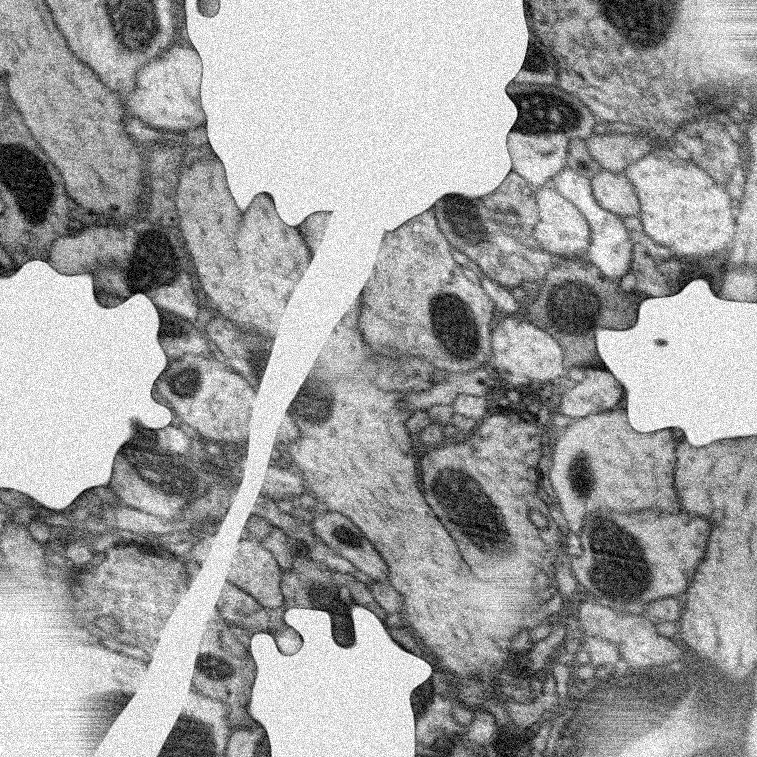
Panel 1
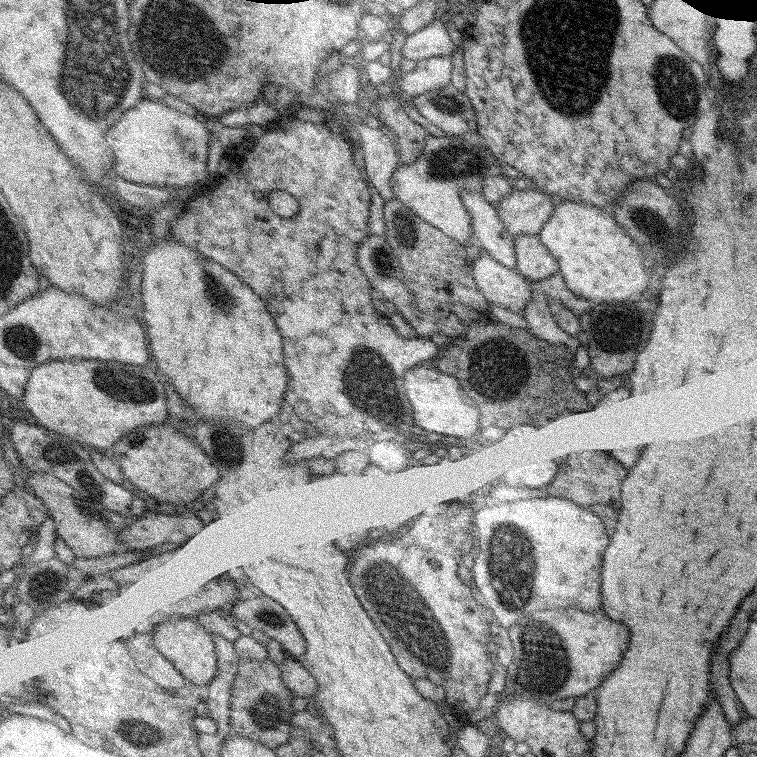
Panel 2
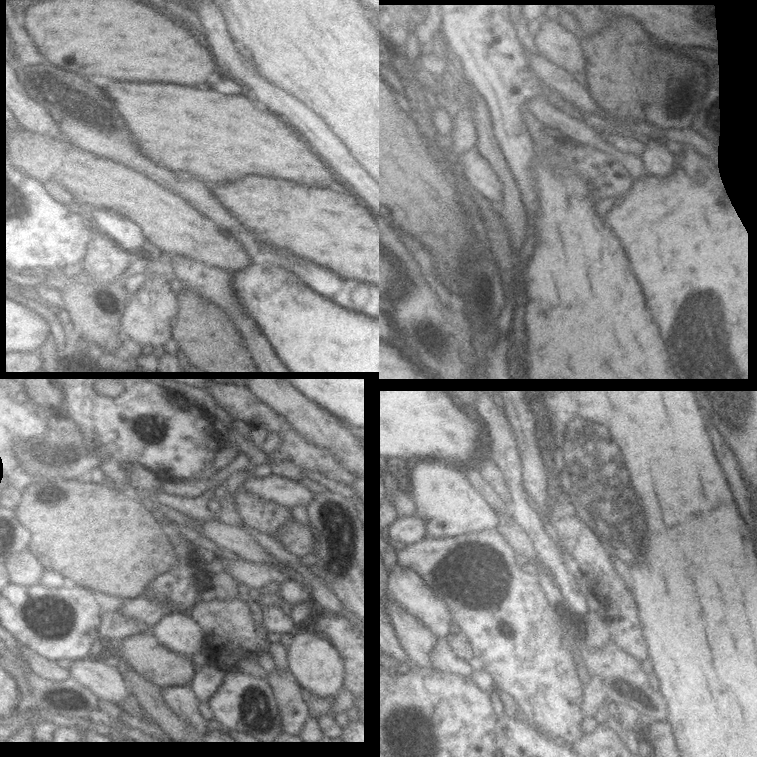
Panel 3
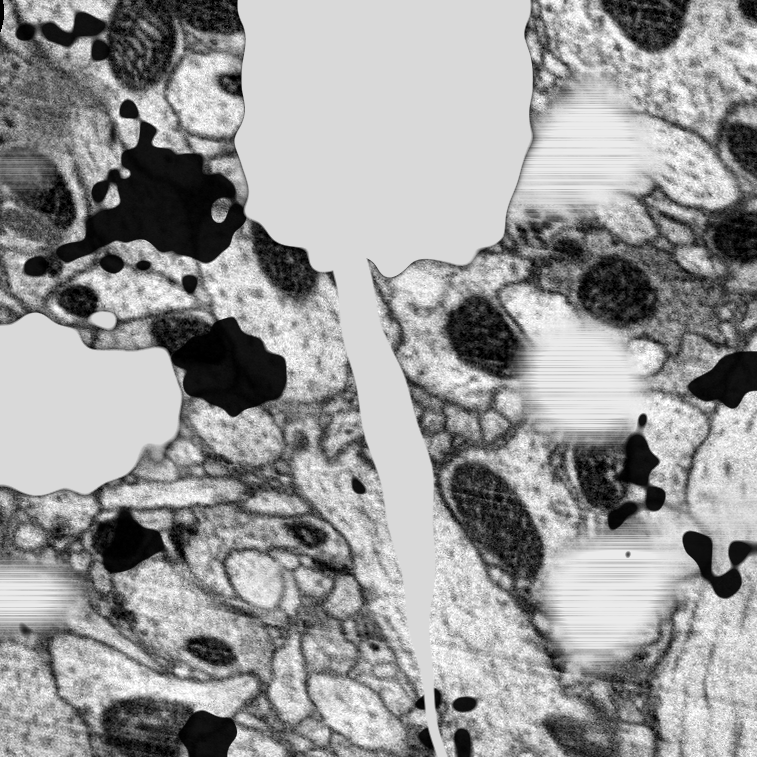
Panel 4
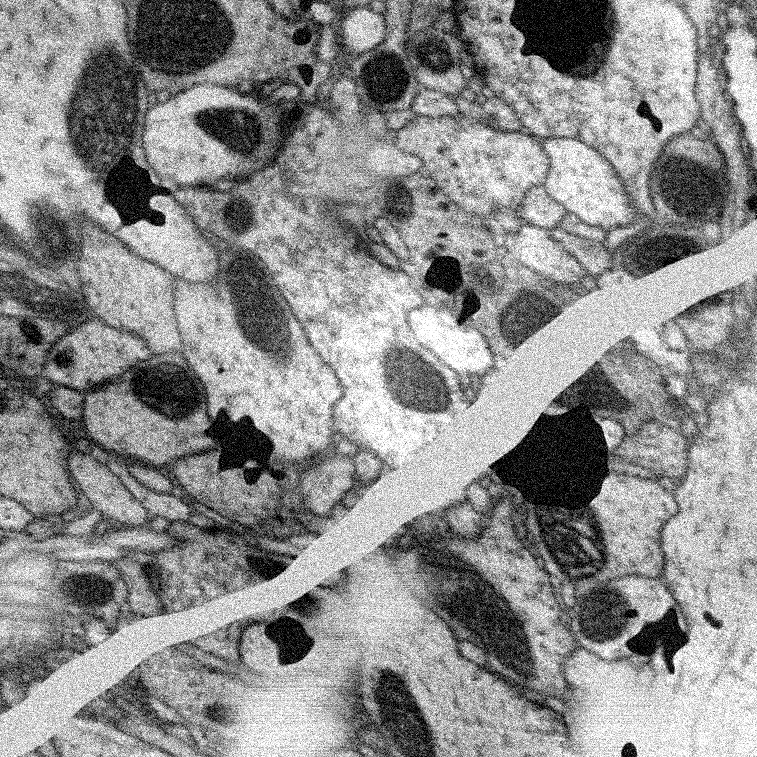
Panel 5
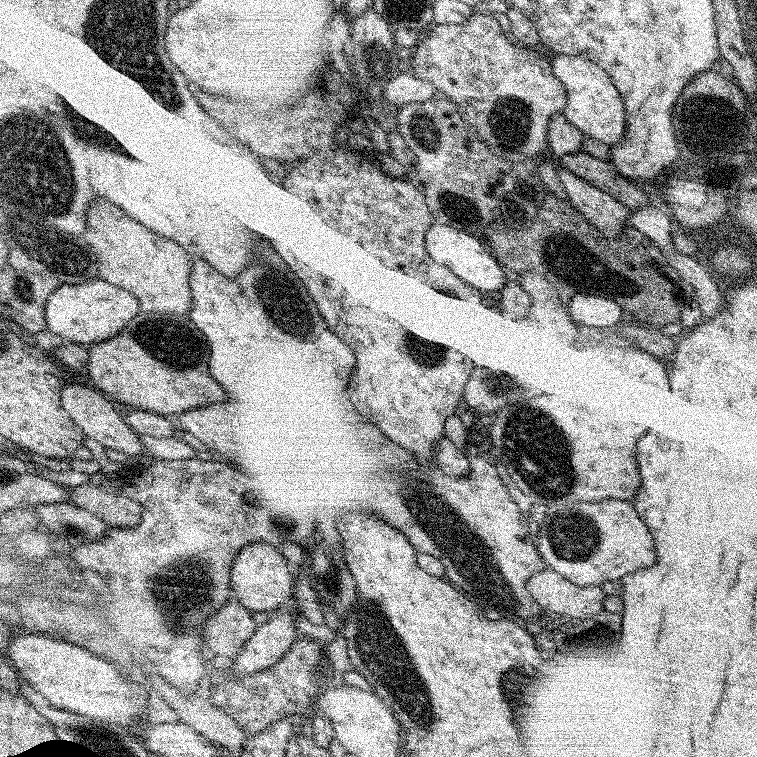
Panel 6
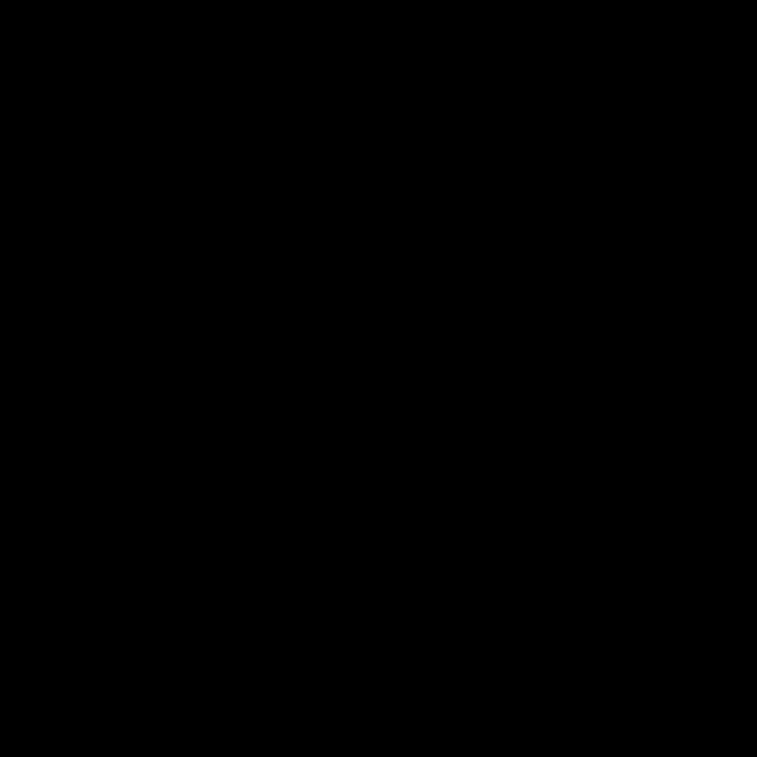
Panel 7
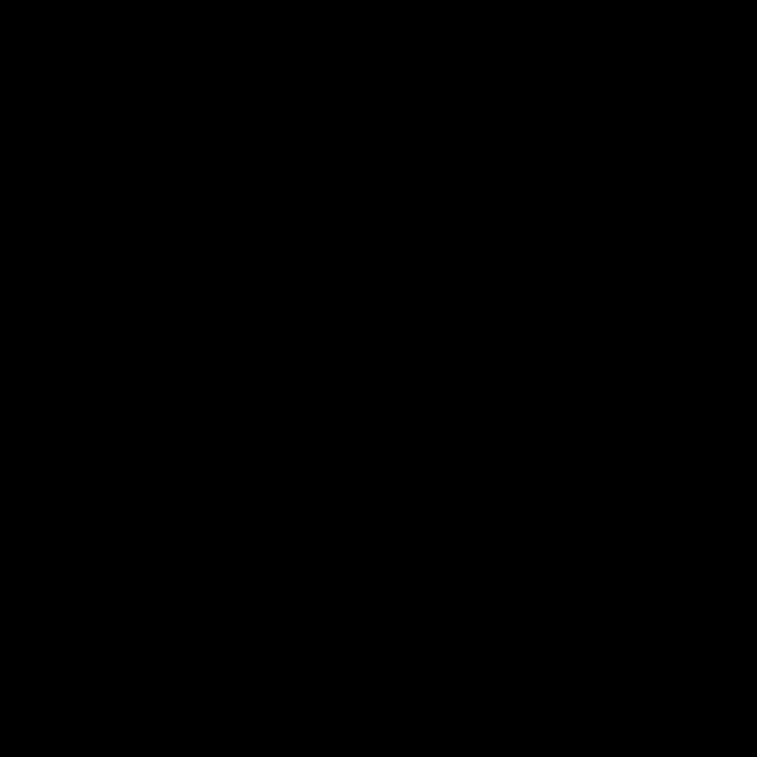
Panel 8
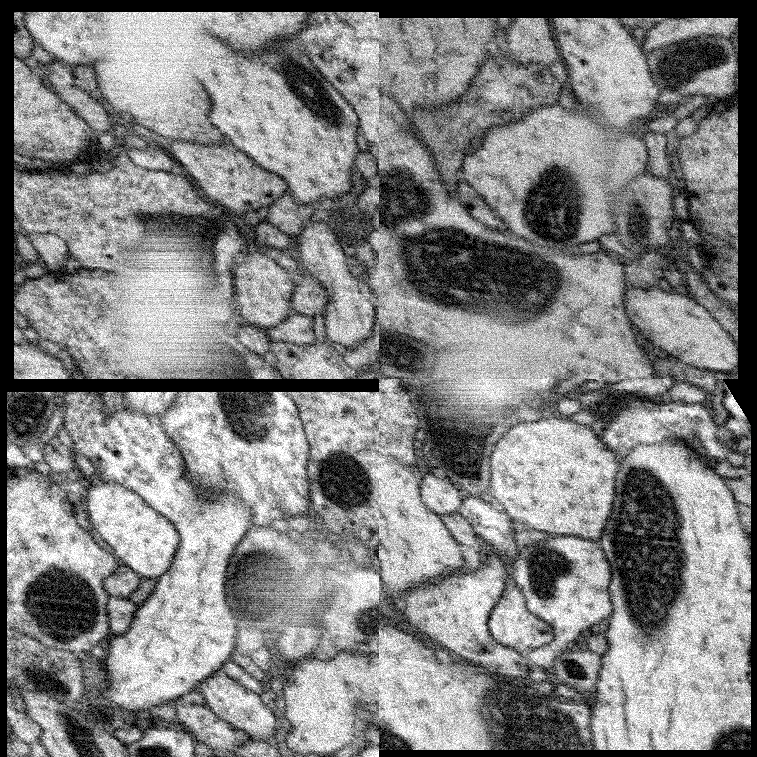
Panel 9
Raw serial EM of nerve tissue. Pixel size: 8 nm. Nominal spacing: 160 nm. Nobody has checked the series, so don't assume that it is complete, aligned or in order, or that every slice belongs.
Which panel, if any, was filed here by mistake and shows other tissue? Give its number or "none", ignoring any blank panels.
3

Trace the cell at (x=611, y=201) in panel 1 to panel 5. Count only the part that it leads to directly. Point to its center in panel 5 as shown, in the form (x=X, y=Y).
(x=540, y=209)

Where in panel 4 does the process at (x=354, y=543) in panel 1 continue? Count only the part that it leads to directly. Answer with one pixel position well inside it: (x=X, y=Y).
(x=218, y=531)

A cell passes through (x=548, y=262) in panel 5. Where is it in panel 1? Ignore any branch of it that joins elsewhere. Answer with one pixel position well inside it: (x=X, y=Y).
(x=565, y=231)

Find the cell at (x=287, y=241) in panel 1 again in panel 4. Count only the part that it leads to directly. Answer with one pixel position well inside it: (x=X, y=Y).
(x=292, y=333)

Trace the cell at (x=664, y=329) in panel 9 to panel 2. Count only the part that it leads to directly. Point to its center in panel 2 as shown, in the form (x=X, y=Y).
(x=442, y=406)

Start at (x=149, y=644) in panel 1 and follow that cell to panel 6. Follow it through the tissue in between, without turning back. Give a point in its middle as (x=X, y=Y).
(x=228, y=631)

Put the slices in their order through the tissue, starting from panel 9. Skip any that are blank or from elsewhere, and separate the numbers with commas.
9, 6, 5, 4, 2, 1

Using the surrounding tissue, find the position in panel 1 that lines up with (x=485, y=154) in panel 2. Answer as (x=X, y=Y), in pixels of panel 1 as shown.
(x=549, y=99)

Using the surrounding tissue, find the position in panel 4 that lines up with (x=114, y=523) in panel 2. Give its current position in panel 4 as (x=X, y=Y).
(x=185, y=469)

